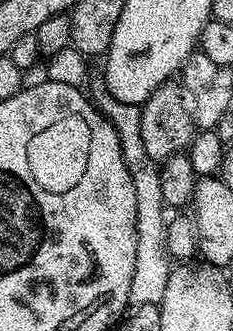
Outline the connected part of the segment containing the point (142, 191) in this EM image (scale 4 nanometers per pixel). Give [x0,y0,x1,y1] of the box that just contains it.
[90,79,169,305]

